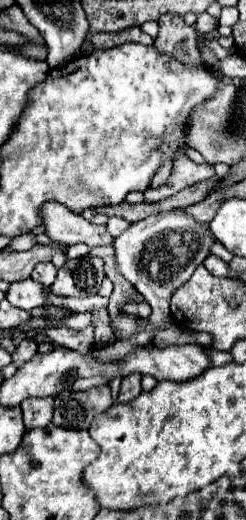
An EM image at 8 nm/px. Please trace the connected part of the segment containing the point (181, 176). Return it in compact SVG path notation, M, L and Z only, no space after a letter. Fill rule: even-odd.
M180 156L174 162L170 180L164 186L160 186L158 190L148 188L144 192L144 196L146 196L148 202L160 202L160 200L164 200L164 198L168 198L168 196L172 196L172 194L176 194L176 192L180 192L180 190L184 190L184 188L188 188L188 186L192 186L196 182L212 178L212 176L216 176L214 166L210 166L210 164L194 164L190 158Z

